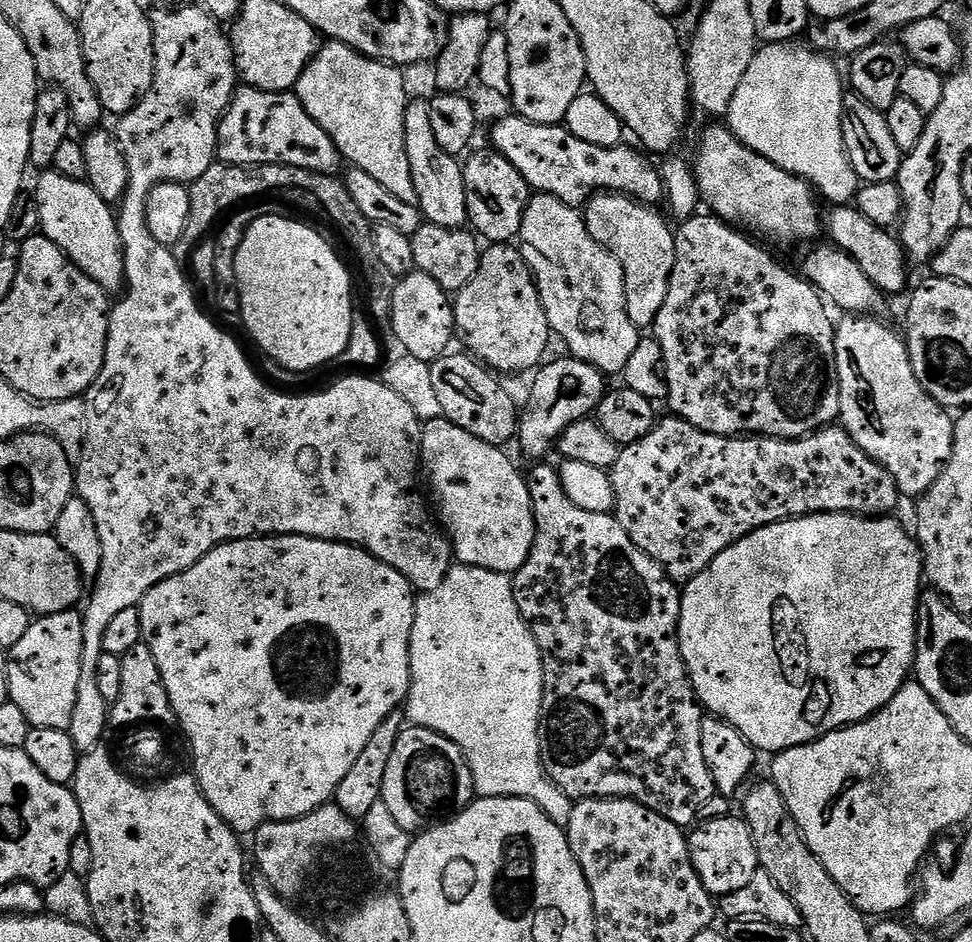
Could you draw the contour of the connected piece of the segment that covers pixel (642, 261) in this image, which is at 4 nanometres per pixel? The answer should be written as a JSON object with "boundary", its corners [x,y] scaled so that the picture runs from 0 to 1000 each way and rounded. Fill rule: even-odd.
{"boundary":[[[615,204],[599,221],[601,239],[607,253],[611,253],[611,257],[615,257],[639,279],[642,288],[644,333],[657,350],[670,349],[674,345],[677,329],[681,329],[681,321],[685,321],[685,308],[689,304],[689,291],[695,277],[695,248],[692,239],[687,239],[675,224],[674,220],[659,217],[648,208],[641,208],[639,204]]]}

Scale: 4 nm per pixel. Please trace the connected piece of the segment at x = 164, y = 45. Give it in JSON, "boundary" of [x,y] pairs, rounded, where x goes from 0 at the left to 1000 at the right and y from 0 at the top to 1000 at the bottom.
{"boundary":[[[202,6],[202,8],[160,8],[155,10],[154,20],[156,22],[156,39],[158,40],[158,53],[160,54],[160,73],[158,74],[158,83],[156,84],[156,90],[154,96],[149,102],[144,105],[138,113],[138,117],[131,119],[129,123],[122,124],[120,136],[117,136],[117,143],[120,151],[123,153],[126,163],[130,168],[130,180],[132,182],[132,196],[130,197],[130,206],[128,211],[123,213],[121,218],[121,224],[119,225],[119,235],[121,236],[121,248],[126,253],[128,258],[128,277],[130,278],[130,287],[128,288],[128,305],[126,307],[126,313],[123,320],[114,324],[111,333],[111,358],[109,359],[109,380],[105,384],[105,393],[101,397],[101,401],[95,408],[95,411],[91,413],[88,417],[88,453],[86,456],[86,472],[82,479],[82,487],[77,489],[76,493],[76,522],[77,525],[82,527],[88,533],[88,537],[93,537],[94,544],[97,545],[97,554],[101,554],[101,571],[105,571],[105,601],[103,602],[102,611],[98,613],[97,619],[99,620],[95,624],[95,634],[90,637],[84,645],[84,653],[86,659],[84,660],[84,715],[80,720],[80,745],[76,745],[76,758],[72,761],[72,771],[70,772],[70,778],[72,783],[76,783],[76,792],[82,799],[96,798],[98,794],[104,793],[105,787],[103,786],[107,781],[107,776],[112,776],[113,770],[111,766],[111,757],[113,749],[109,745],[109,741],[105,741],[105,736],[101,734],[101,699],[108,692],[105,686],[105,673],[109,673],[110,667],[113,666],[113,659],[124,650],[124,648],[134,648],[141,644],[146,639],[146,635],[151,631],[158,622],[163,622],[163,618],[171,618],[171,614],[179,614],[179,609],[187,609],[187,605],[195,605],[195,601],[200,601],[204,597],[208,597],[208,592],[212,592],[212,588],[216,588],[216,584],[220,584],[224,580],[235,577],[238,573],[259,573],[263,569],[318,569],[324,573],[343,573],[349,577],[362,577],[366,582],[372,582],[376,586],[380,586],[385,592],[389,592],[393,597],[397,597],[397,601],[401,601],[405,605],[409,605],[409,609],[414,609],[414,614],[418,614],[423,618],[425,625],[429,630],[435,631],[447,626],[452,622],[459,609],[467,602],[467,591],[465,588],[464,576],[455,564],[454,557],[450,555],[444,548],[440,545],[440,535],[436,532],[436,527],[432,523],[432,514],[428,511],[428,500],[431,502],[434,497],[434,489],[432,486],[432,460],[434,458],[434,447],[428,442],[425,432],[412,423],[409,418],[403,413],[399,413],[393,402],[386,401],[382,403],[382,398],[379,397],[358,397],[355,403],[347,406],[343,412],[337,412],[334,416],[325,416],[322,420],[295,420],[292,416],[283,416],[280,412],[275,412],[274,409],[267,404],[265,396],[259,392],[257,383],[251,379],[251,374],[247,370],[247,365],[239,357],[234,357],[208,328],[202,324],[202,314],[198,311],[198,306],[193,303],[193,297],[189,294],[186,277],[182,276],[181,269],[176,262],[167,257],[163,257],[163,253],[158,253],[158,248],[154,248],[154,240],[150,236],[150,214],[152,213],[152,207],[154,202],[158,202],[158,197],[164,195],[188,195],[195,197],[204,189],[208,189],[208,185],[212,185],[212,180],[216,180],[216,176],[223,173],[222,169],[222,152],[224,151],[224,134],[226,127],[230,124],[230,119],[237,113],[239,102],[242,100],[245,92],[245,77],[243,74],[243,63],[239,56],[239,45],[234,33],[228,31],[227,22],[221,21],[215,13],[211,13],[209,7]]]}

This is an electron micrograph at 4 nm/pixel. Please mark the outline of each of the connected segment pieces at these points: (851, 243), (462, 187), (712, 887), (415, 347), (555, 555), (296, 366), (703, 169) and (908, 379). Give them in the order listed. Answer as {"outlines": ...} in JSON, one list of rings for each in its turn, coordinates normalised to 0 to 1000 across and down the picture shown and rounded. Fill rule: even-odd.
{"outlines":[[[[860,219],[855,224],[850,229],[850,246],[856,249],[855,258],[879,274],[879,278],[887,282],[887,291],[891,291],[891,295],[895,295],[905,310],[918,315],[930,305],[933,307],[936,277],[925,254],[915,243],[895,236],[895,231],[891,231],[891,227],[887,227],[880,219]]],[[[425,105],[416,122],[416,145],[418,146],[418,168],[422,172],[422,189],[426,189],[426,202],[430,202],[432,228],[441,238],[460,242],[477,242],[481,238],[479,219],[479,193],[477,179],[470,167],[459,163],[447,146],[442,134],[440,106]]],[[[757,864],[717,874],[708,887],[708,901],[722,941],[734,953],[744,953],[747,949],[755,949],[755,945],[763,945],[763,941],[769,941],[772,932],[783,925],[772,877],[769,870]]],[[[426,288],[421,293],[410,294],[407,298],[405,316],[403,317],[402,348],[417,375],[439,384],[453,381],[462,373],[461,364],[467,361],[469,357],[469,329],[462,311],[457,310],[455,304],[451,304],[451,299],[447,299],[447,295],[442,295],[442,291],[437,289]]],[[[551,490],[544,501],[541,501],[539,511],[545,520],[545,533],[547,534],[547,545],[551,551],[551,570],[549,571],[549,580],[545,584],[545,588],[541,592],[541,597],[527,611],[527,625],[529,626],[529,639],[533,639],[533,648],[537,652],[537,656],[543,661],[543,668],[547,670],[547,676],[553,682],[556,687],[556,697],[560,704],[560,740],[558,741],[558,754],[556,755],[556,808],[560,811],[560,821],[566,825],[568,829],[580,840],[580,844],[586,846],[592,851],[594,849],[611,849],[614,847],[633,847],[635,849],[651,849],[660,856],[665,856],[669,860],[673,860],[677,864],[681,864],[681,868],[685,868],[689,873],[693,873],[700,879],[705,881],[711,880],[717,874],[717,866],[722,856],[730,849],[733,845],[738,844],[735,834],[735,826],[730,822],[730,817],[726,813],[726,805],[722,805],[722,765],[724,765],[725,757],[722,755],[722,748],[716,742],[716,735],[712,731],[712,722],[708,719],[708,710],[704,707],[704,700],[700,693],[700,635],[701,625],[683,608],[683,602],[677,597],[673,597],[673,592],[669,592],[660,584],[656,584],[656,580],[652,580],[652,575],[648,575],[648,567],[644,567],[644,563],[640,563],[640,558],[634,553],[633,547],[630,546],[607,546],[603,541],[599,541],[596,537],[591,537],[591,533],[586,533],[586,529],[582,529],[582,520],[578,520],[578,507],[576,506],[575,496],[560,493],[564,490]]],[[[266,229],[260,232],[253,244],[253,253],[249,253],[249,261],[245,261],[243,271],[243,299],[245,303],[245,331],[251,334],[251,344],[257,356],[263,360],[263,365],[280,382],[285,382],[292,391],[300,395],[321,395],[332,386],[349,383],[350,377],[356,372],[356,363],[360,363],[360,346],[362,345],[362,293],[356,281],[350,277],[350,272],[324,246],[305,234],[295,234],[292,229]]],[[[748,134],[725,138],[724,150],[721,151],[720,158],[716,161],[714,184],[723,215],[725,218],[728,215],[733,220],[729,222],[736,228],[754,240],[769,244],[771,247],[779,246],[779,248],[774,247],[779,252],[787,251],[794,259],[803,259],[807,263],[813,262],[814,259],[832,258],[831,260],[834,260],[836,258],[834,255],[843,246],[846,246],[846,225],[844,229],[843,223],[840,222],[842,208],[835,196],[825,188],[796,176],[796,172],[784,168],[784,163],[769,157]]],[[[872,333],[867,337],[868,341],[861,343],[859,345],[860,350],[860,362],[858,363],[858,372],[860,373],[860,396],[862,397],[862,406],[864,407],[864,441],[862,443],[863,449],[868,453],[874,465],[879,465],[879,469],[884,473],[887,478],[891,478],[891,482],[895,482],[895,486],[899,486],[903,492],[905,492],[908,497],[910,497],[916,504],[920,507],[920,512],[924,516],[924,520],[931,528],[938,527],[937,529],[945,529],[951,525],[951,522],[957,520],[959,516],[961,516],[961,512],[965,512],[965,507],[969,503],[971,496],[975,494],[975,487],[979,484],[979,479],[981,478],[981,456],[984,455],[984,451],[981,449],[980,443],[976,441],[976,438],[971,434],[971,432],[965,427],[961,427],[961,423],[957,423],[957,418],[953,418],[953,414],[949,414],[949,410],[944,406],[944,401],[940,401],[940,389],[936,389],[936,376],[934,375],[933,364],[925,357],[917,352],[916,349],[913,348],[912,345],[908,344],[908,339],[898,338],[896,335],[887,335],[884,333]]]]}

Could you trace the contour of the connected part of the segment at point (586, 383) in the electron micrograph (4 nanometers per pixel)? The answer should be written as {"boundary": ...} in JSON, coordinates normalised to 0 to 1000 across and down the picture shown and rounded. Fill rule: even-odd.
{"boundary":[[[580,376],[577,382],[566,382],[557,385],[553,394],[546,400],[547,413],[544,414],[543,426],[537,429],[537,436],[533,442],[535,476],[541,483],[551,484],[547,486],[563,485],[560,483],[567,476],[569,479],[570,472],[586,451],[606,445],[623,415],[622,397],[607,389],[607,384],[599,384],[587,376]]]}

